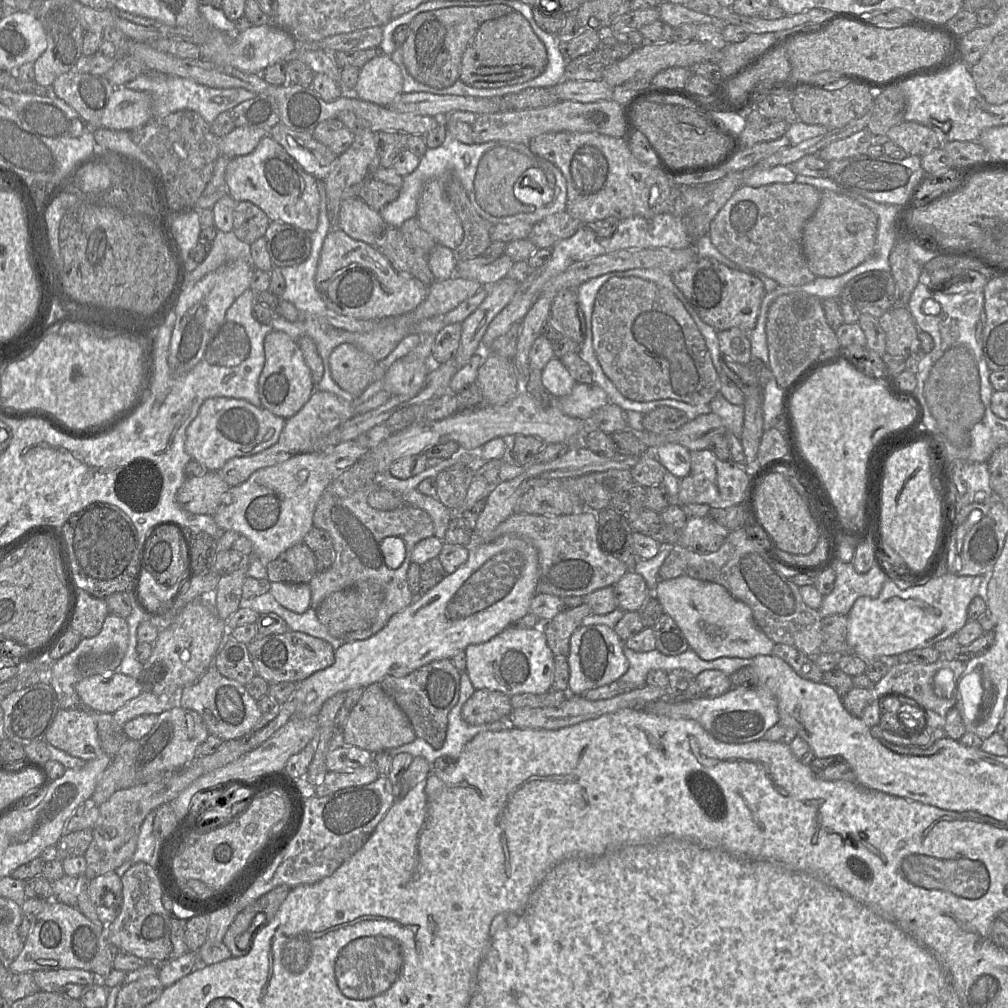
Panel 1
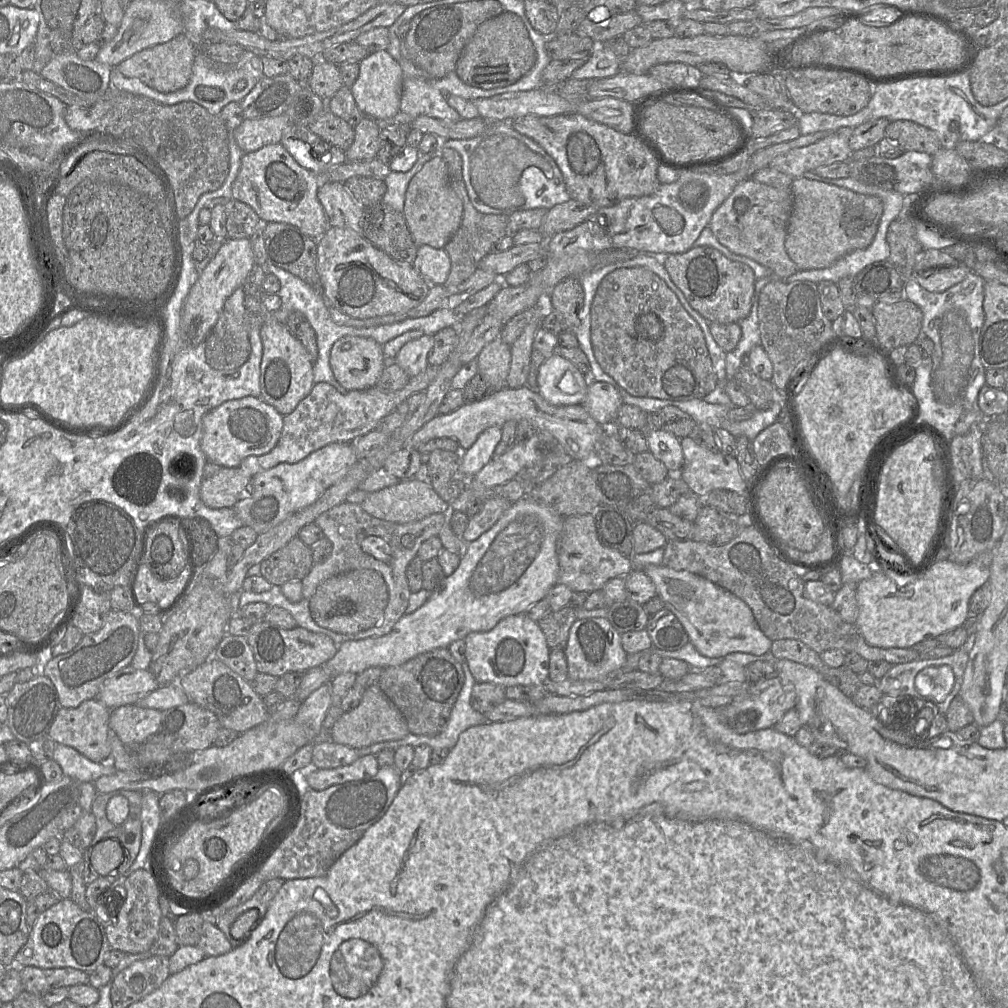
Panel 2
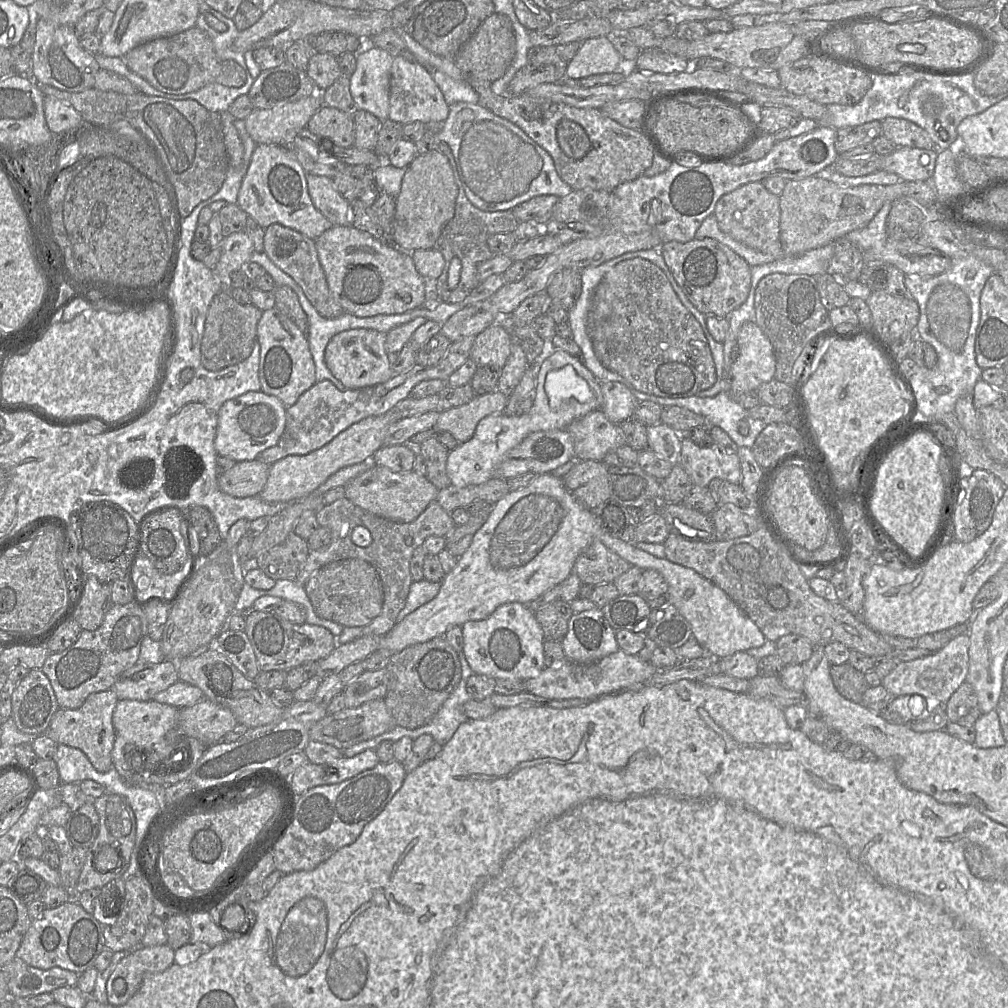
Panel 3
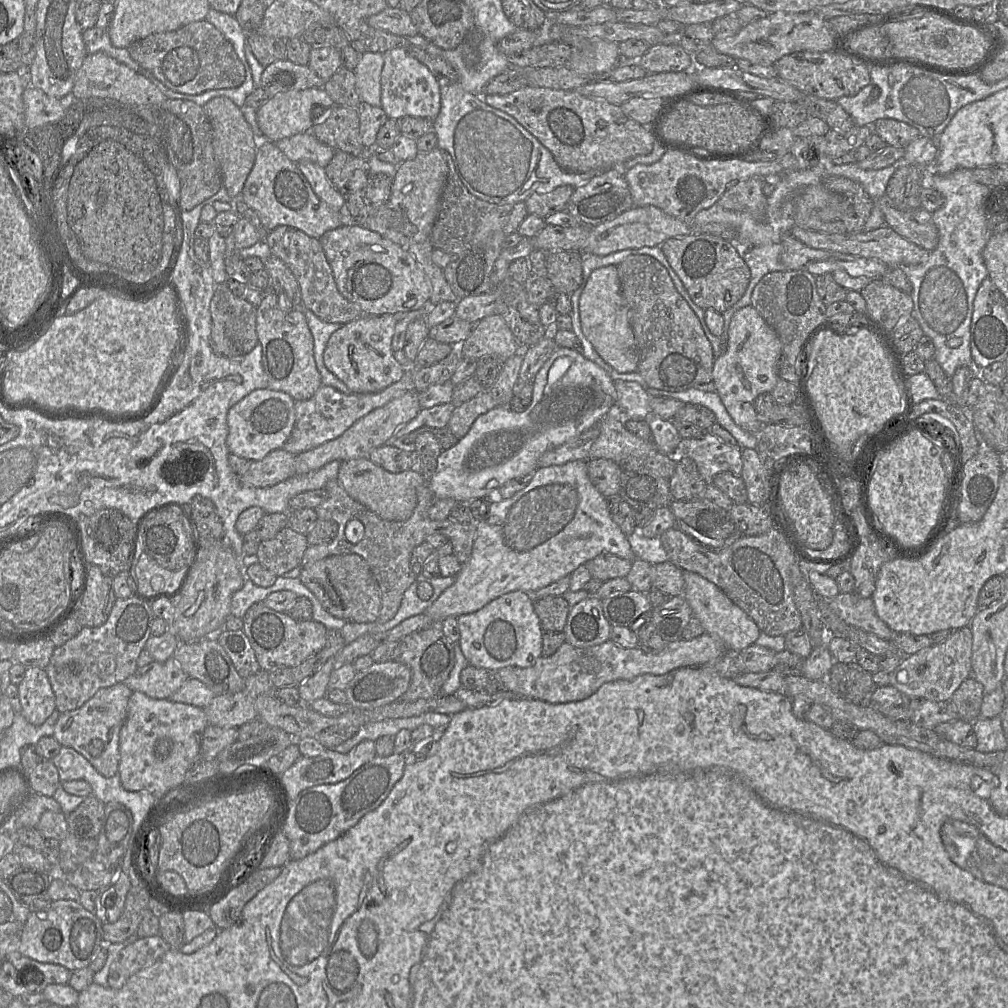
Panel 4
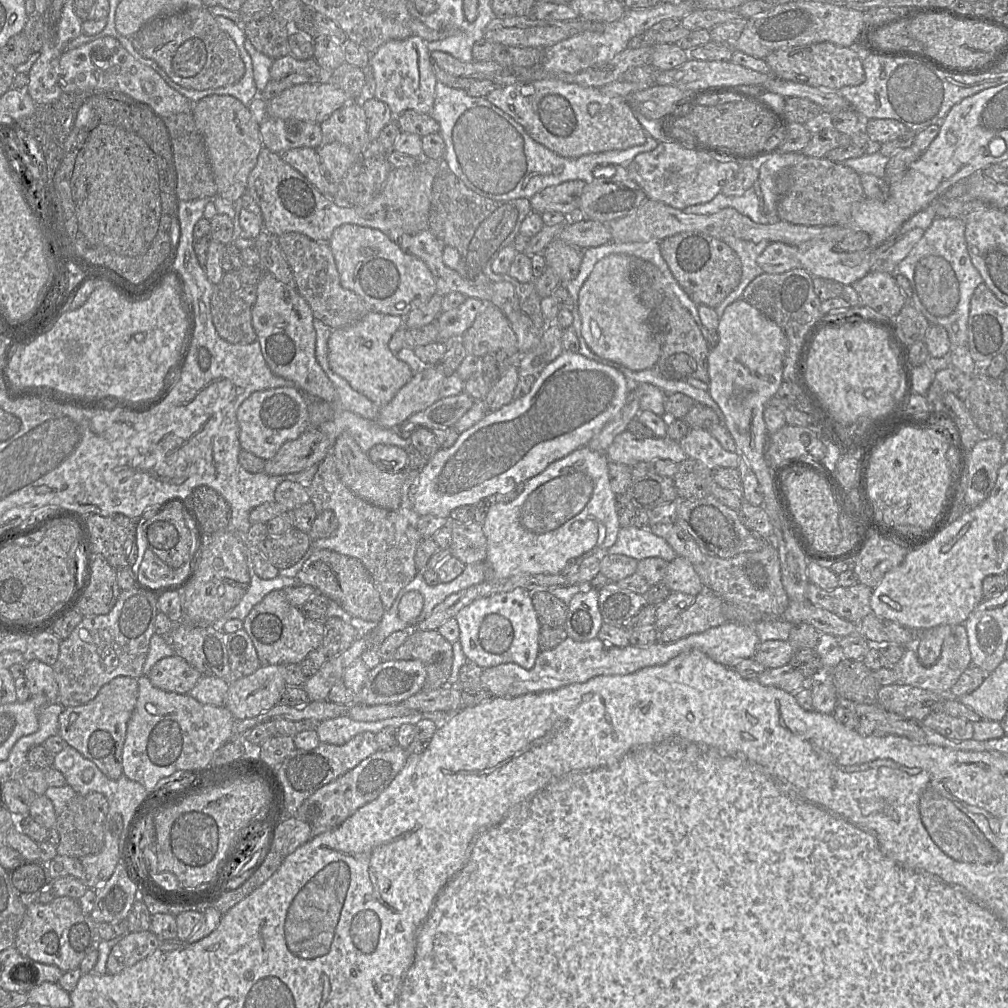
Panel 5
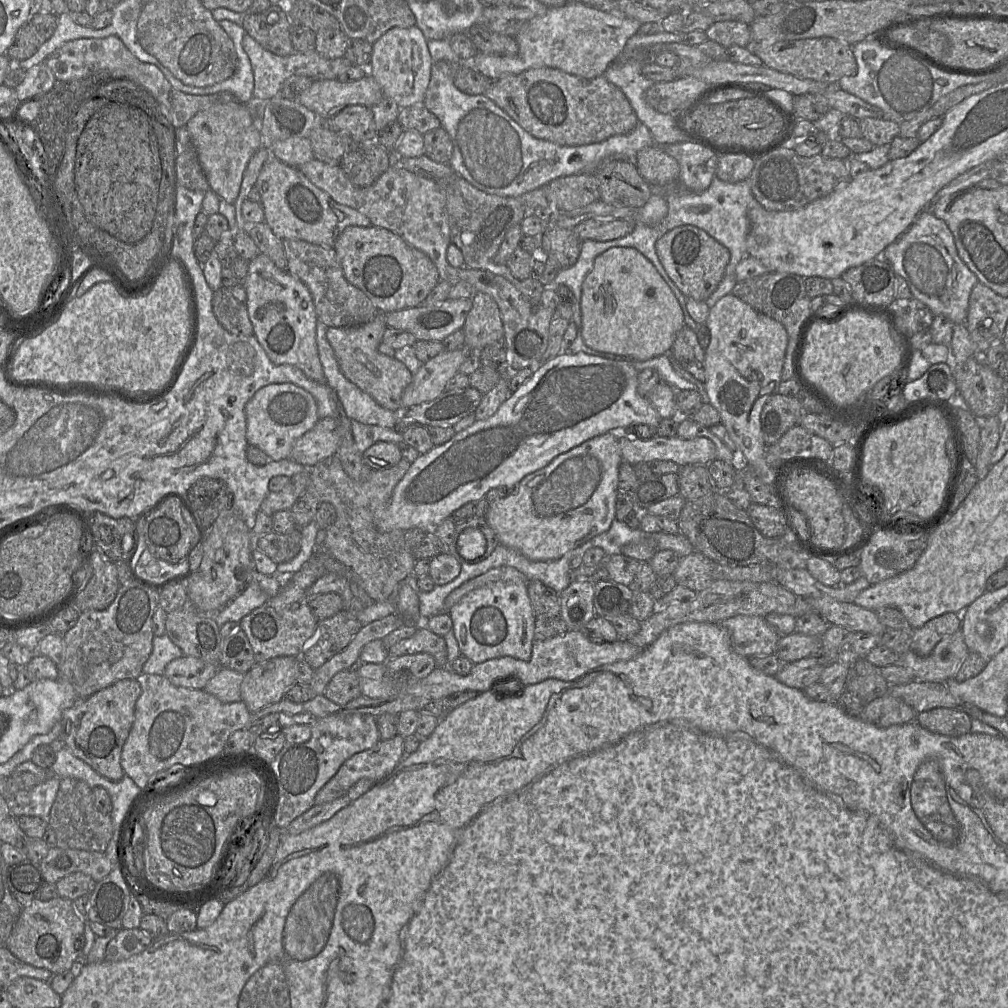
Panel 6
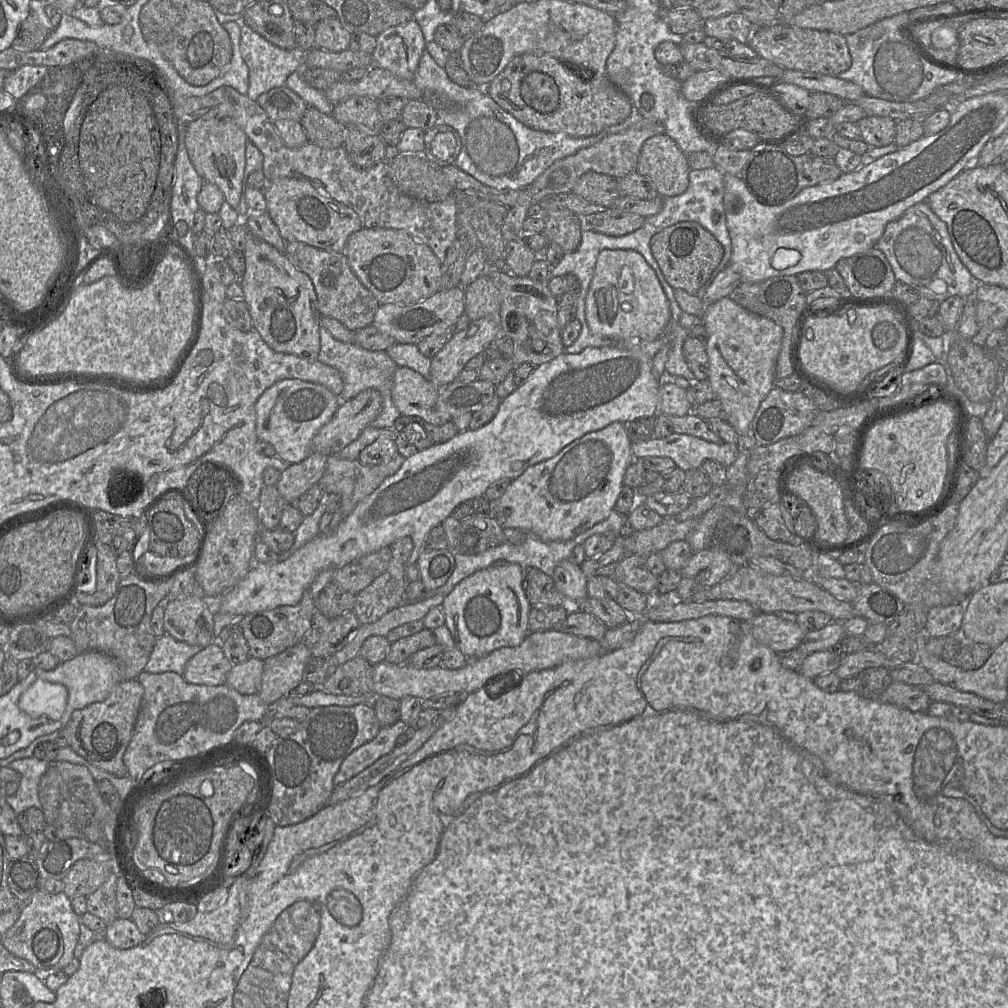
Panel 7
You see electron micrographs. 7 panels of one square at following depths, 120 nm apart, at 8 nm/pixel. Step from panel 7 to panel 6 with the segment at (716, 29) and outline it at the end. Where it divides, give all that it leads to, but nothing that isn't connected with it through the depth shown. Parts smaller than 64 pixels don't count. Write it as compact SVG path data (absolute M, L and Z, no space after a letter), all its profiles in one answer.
M716 21L705 30L709 40L713 40L725 48L733 45L752 47L750 24L741 21Z

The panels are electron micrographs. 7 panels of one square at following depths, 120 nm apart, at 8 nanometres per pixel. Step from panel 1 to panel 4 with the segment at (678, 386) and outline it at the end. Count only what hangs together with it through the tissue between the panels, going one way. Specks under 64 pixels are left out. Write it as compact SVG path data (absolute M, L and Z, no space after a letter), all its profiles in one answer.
M632 255L617 265L620 291L628 309L638 354L637 372L649 387L682 392L713 381L715 362L694 311L676 290L665 267L648 255Z

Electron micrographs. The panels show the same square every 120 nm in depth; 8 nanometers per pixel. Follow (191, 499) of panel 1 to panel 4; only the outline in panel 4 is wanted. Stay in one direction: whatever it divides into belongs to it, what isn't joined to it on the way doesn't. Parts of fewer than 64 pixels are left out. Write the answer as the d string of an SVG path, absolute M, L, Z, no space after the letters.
M283 448L275 449L263 459L252 461L240 482L248 487L273 486L296 475L295 460L296 455Z

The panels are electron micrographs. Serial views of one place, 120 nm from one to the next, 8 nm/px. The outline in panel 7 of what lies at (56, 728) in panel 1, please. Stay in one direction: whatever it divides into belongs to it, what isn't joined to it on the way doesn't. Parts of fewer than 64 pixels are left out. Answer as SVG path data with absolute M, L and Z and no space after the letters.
M138 679L122 681L104 701L75 710L65 726L68 747L105 772L117 777L127 776L123 756L132 738L143 695L144 687Z

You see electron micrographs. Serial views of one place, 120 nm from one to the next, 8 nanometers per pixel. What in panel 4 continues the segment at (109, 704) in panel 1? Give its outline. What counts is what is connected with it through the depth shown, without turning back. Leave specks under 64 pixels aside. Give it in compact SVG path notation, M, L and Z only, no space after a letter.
M171 657L164 662L152 661L142 668L137 668L123 683L132 692L139 691L155 699L169 699L188 678Z

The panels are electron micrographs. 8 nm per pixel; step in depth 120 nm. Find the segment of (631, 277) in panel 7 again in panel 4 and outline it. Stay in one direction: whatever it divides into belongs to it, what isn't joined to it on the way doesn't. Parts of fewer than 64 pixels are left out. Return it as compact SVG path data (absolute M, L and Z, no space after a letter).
M617 266L595 269L589 276L579 299L580 325L597 354L619 373L637 371L638 354L628 309L620 291Z

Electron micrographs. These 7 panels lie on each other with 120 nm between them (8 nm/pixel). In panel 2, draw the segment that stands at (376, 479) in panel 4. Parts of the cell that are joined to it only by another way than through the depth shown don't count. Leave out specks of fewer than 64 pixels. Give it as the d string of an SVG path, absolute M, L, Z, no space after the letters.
M415 477L400 480L395 485L368 493L360 506L376 518L399 524L414 522L430 514L450 512L449 504L436 493L432 485L419 481Z

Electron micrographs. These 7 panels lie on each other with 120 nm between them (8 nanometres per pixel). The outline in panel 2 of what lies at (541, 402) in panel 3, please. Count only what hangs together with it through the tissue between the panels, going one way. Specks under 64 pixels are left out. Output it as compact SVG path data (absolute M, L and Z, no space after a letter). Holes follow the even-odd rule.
M557 354L548 356L540 367L538 391L551 405L582 404L587 388L584 376L579 370ZM501 427L487 428L469 449L461 453L461 471L467 478L474 476L491 461L501 437Z

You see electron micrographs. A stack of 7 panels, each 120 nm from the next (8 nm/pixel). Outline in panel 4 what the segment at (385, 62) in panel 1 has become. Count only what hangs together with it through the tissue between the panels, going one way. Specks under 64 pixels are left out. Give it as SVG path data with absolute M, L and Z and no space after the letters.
M362 53L354 70L356 90L360 100L372 106L381 106L381 72L384 65L383 53Z

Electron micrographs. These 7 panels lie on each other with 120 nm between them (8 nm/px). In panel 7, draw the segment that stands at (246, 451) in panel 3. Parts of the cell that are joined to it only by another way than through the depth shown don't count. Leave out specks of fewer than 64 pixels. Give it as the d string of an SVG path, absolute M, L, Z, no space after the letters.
M299 379L278 381L255 403L257 437L270 443L283 461L299 463L312 453L314 436L333 417L340 404L339 396L321 384Z

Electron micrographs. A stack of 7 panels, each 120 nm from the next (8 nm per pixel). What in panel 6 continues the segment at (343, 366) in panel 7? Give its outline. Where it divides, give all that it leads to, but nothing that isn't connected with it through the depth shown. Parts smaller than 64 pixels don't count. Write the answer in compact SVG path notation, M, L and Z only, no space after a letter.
M317 321L318 356L325 374L326 384L342 403L347 416L362 424L395 428L399 414L379 405L369 394L343 375L335 353L327 340L327 328L321 321Z

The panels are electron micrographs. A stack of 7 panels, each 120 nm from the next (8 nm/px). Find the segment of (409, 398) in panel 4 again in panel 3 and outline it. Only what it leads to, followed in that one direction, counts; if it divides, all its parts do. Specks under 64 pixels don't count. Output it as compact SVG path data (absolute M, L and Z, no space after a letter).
M390 410L378 416L369 416L339 433L323 447L306 455L289 455L270 466L265 487L258 495L270 503L293 503L312 494L332 474L338 470L370 461L374 453L383 446L384 438L392 423Z

